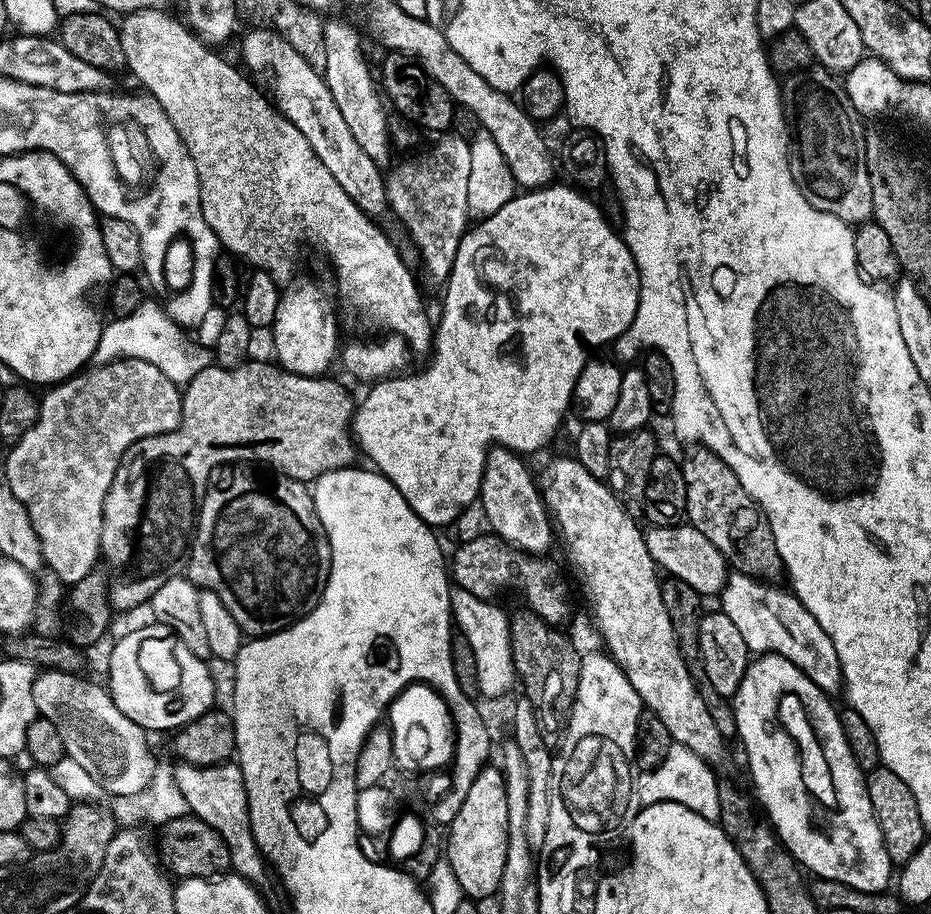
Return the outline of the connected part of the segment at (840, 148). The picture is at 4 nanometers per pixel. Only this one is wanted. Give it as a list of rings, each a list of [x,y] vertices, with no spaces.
[[[813,66],[803,72],[789,72],[782,80],[780,101],[784,103],[784,119],[788,122],[790,174],[794,174],[794,182],[810,206],[842,218],[849,226],[866,224],[872,220],[872,195],[870,174],[866,174],[865,121],[850,102],[843,83],[833,73],[820,68]]]

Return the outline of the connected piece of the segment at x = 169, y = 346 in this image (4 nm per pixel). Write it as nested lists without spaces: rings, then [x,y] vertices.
[[[146,298],[132,314],[115,317],[110,322],[105,323],[100,331],[91,358],[94,366],[111,364],[116,359],[149,362],[177,386],[186,386],[201,370],[213,365],[213,349],[198,344],[185,327],[171,319],[165,309],[152,301],[152,298]]]

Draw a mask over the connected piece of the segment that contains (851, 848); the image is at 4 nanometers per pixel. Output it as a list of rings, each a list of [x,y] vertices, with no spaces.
[[[771,654],[757,655],[749,663],[746,674],[740,683],[740,688],[742,689],[742,694],[735,694],[734,706],[758,706],[758,768],[762,768],[762,772],[768,772],[766,768],[770,764],[770,792],[768,790],[763,792],[758,797],[758,804],[766,813],[768,823],[772,825],[776,835],[780,837],[781,844],[792,853],[792,859],[796,861],[797,865],[803,866],[805,869],[808,867],[813,872],[811,874],[813,877],[842,882],[846,886],[854,886],[854,890],[866,890],[867,892],[885,891],[891,885],[888,884],[891,880],[893,883],[894,865],[886,854],[882,830],[878,826],[876,815],[872,809],[872,803],[868,797],[865,773],[861,772],[860,767],[856,764],[854,754],[846,742],[846,734],[842,734],[840,714],[837,705],[834,706],[828,701],[831,700],[829,693],[823,692],[806,673],[798,670],[798,666],[794,666],[794,662]]]

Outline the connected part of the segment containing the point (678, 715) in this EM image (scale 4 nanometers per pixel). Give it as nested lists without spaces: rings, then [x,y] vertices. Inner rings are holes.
[[[571,455],[550,461],[538,480],[543,485],[544,503],[558,525],[559,539],[560,536],[564,539],[569,558],[580,567],[592,616],[600,627],[601,638],[608,646],[607,655],[624,671],[630,686],[634,686],[641,705],[662,720],[675,743],[694,750],[694,754],[698,754],[698,758],[706,763],[719,766],[728,756],[728,748],[724,745],[727,744],[726,738],[720,733],[718,726],[714,726],[714,718],[710,718],[710,710],[706,710],[706,702],[702,694],[698,694],[694,678],[690,678],[690,670],[678,650],[674,626],[670,626],[670,614],[666,614],[666,606],[662,602],[662,580],[661,577],[656,577],[658,565],[652,561],[650,550],[646,550],[642,528],[632,521],[635,520],[633,513],[620,505],[605,481],[594,478],[594,474],[590,474],[590,470],[586,470],[586,466],[582,466]]]

